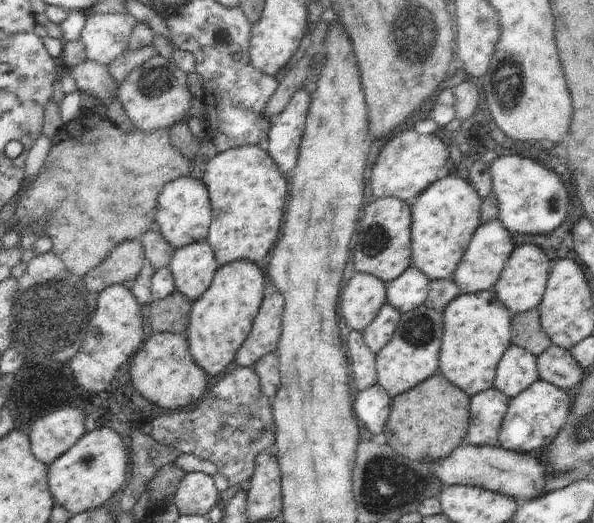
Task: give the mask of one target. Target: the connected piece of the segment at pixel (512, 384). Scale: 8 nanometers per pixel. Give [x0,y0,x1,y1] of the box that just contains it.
[493,343,537,399]

